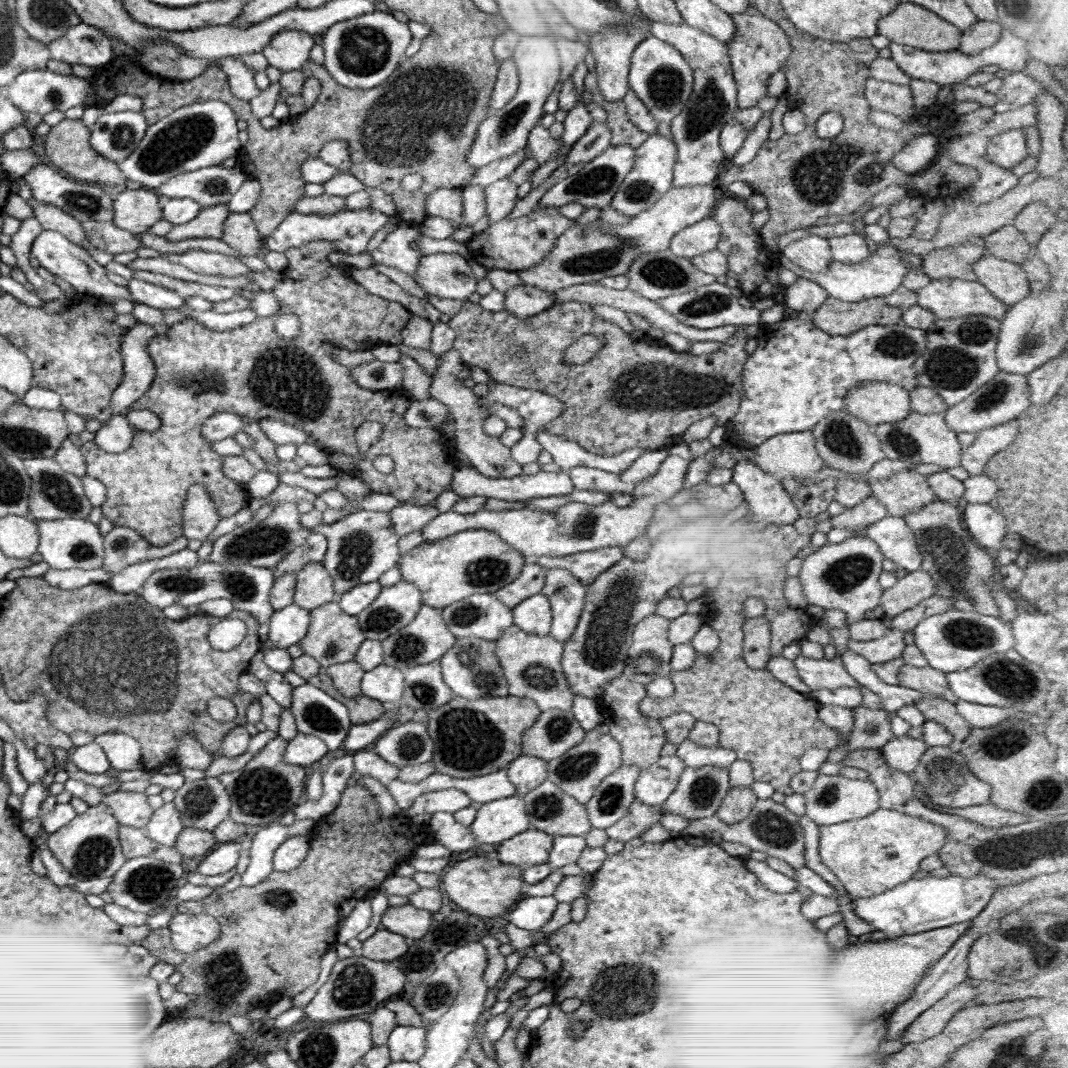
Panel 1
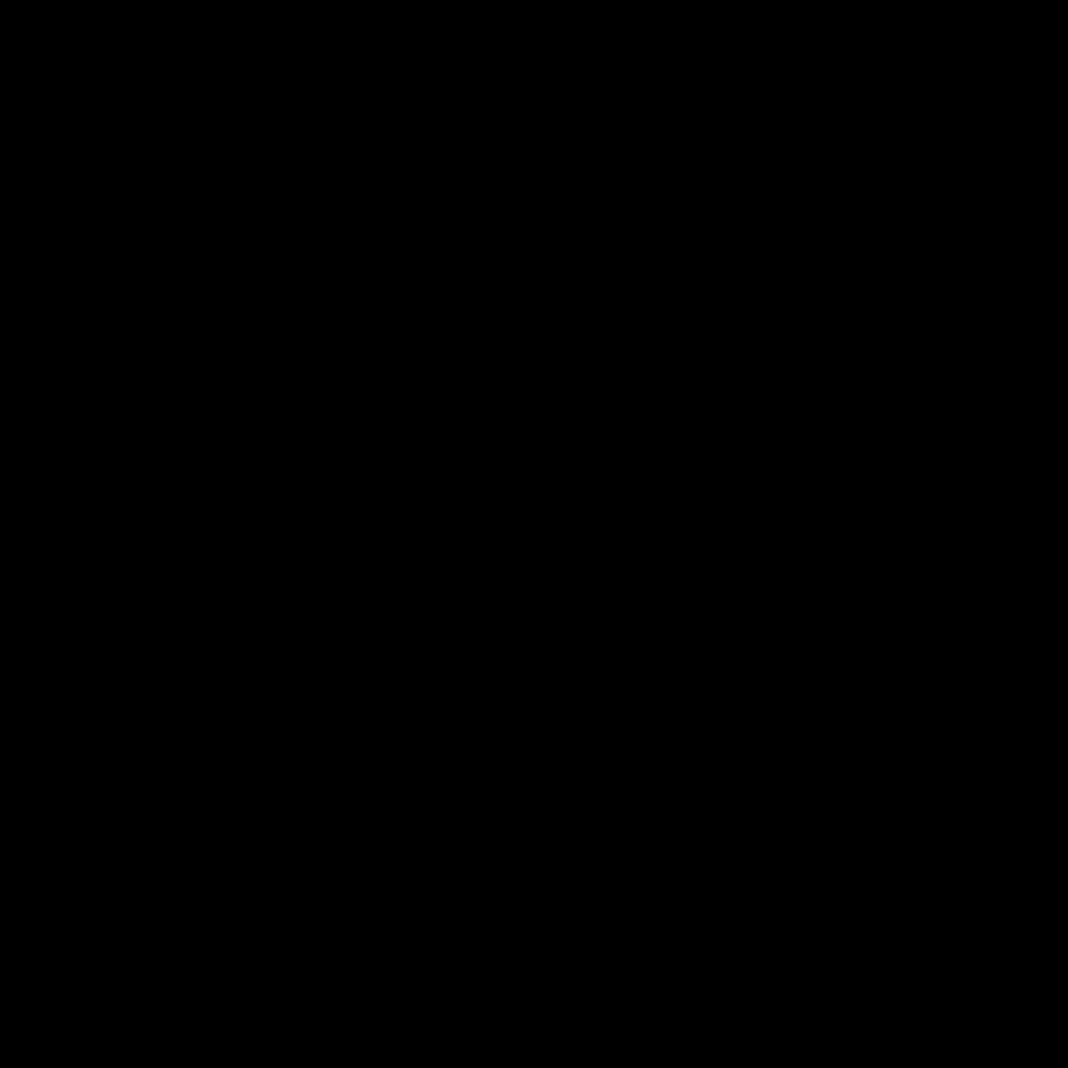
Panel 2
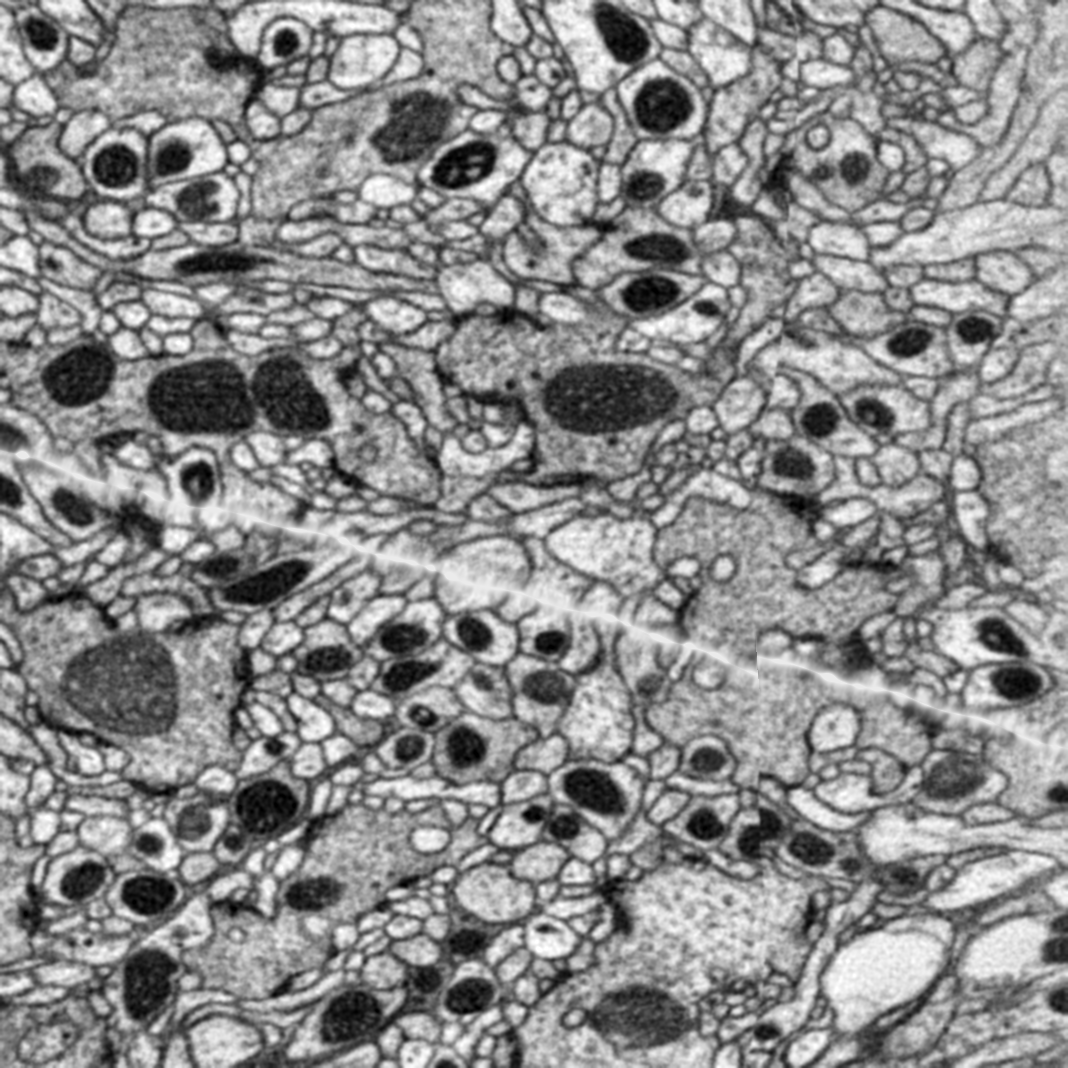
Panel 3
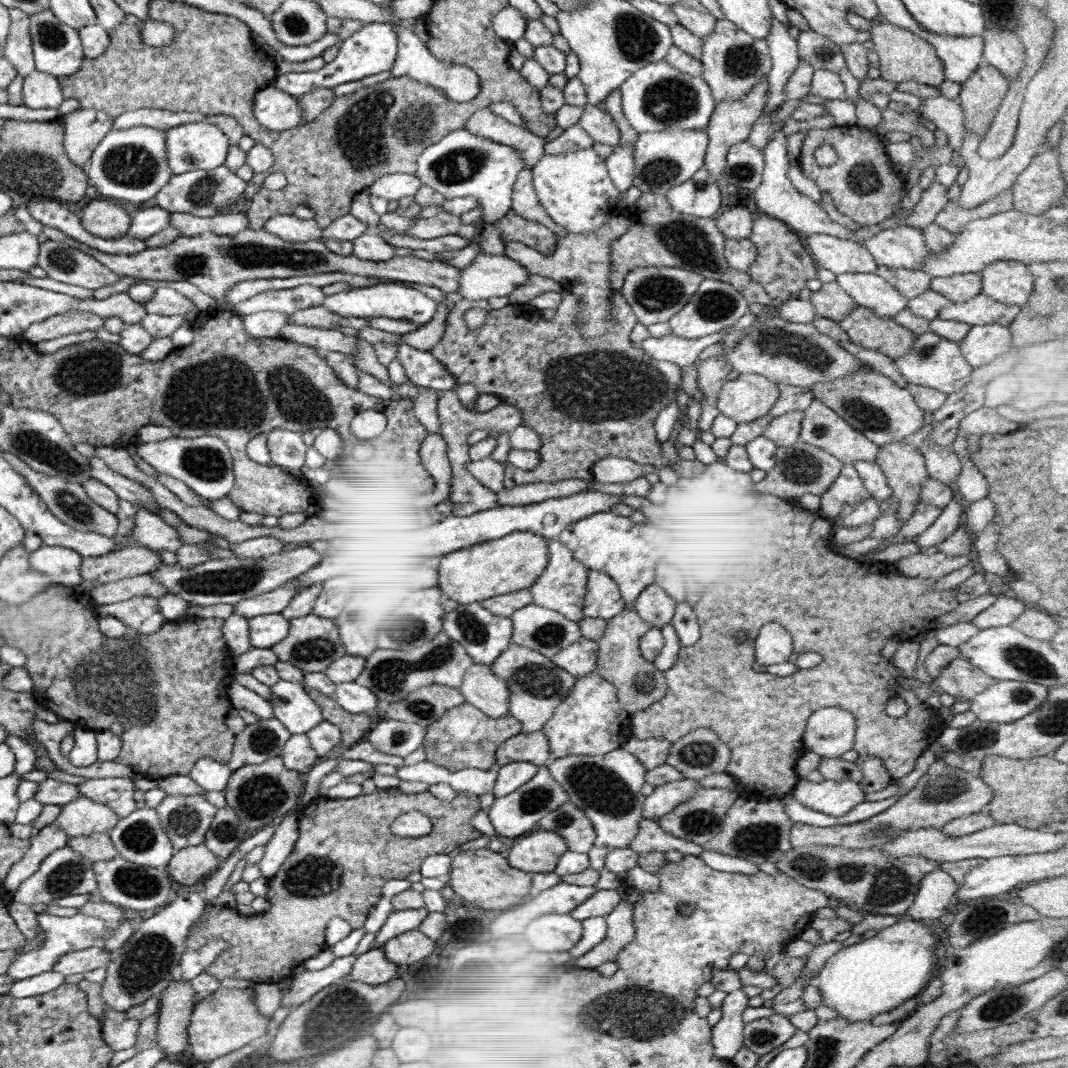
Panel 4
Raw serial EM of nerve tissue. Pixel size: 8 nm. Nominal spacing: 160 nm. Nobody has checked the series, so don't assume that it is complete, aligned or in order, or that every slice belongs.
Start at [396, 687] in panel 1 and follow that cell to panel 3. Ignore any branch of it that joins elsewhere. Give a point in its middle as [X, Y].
[369, 704]

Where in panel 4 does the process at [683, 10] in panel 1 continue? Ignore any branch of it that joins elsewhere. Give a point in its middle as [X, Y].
[732, 63]

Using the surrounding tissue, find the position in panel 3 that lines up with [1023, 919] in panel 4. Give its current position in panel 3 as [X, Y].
[1030, 912]

